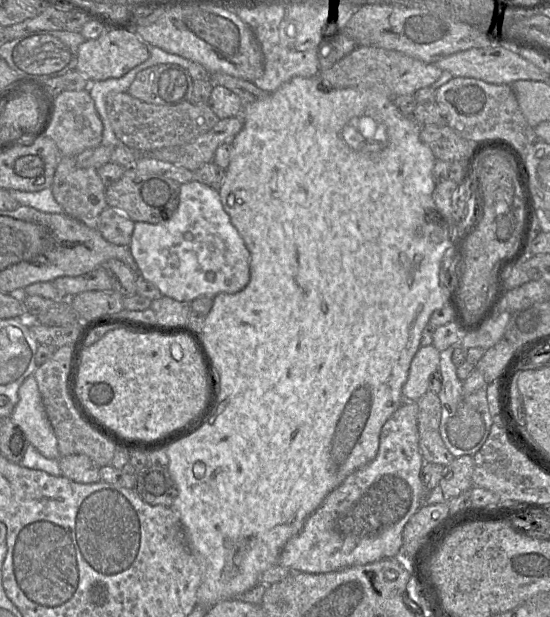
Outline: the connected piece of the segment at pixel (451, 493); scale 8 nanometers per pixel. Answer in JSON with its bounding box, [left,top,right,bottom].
[439,455,474,501]

